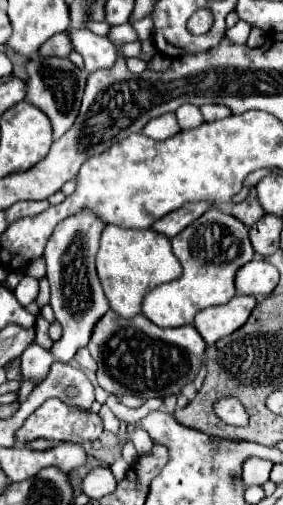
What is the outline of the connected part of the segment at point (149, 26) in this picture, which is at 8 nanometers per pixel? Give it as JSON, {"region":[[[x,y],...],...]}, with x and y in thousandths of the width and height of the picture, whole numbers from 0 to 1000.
{"region":[[[534,32],[498,36],[498,40],[470,44],[470,55],[484,59],[491,75],[498,75],[498,79],[512,79],[512,75],[527,75],[527,71],[534,71],[534,63],[541,63],[541,36],[534,36]]]}

